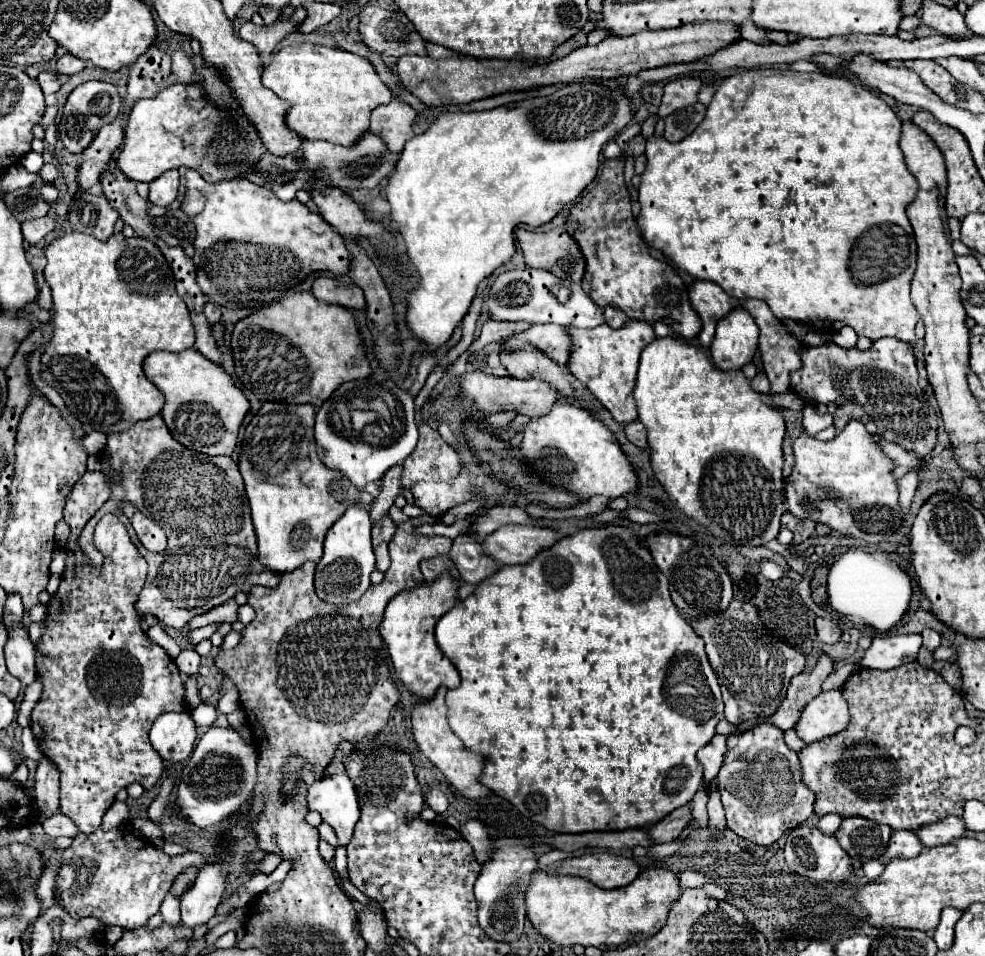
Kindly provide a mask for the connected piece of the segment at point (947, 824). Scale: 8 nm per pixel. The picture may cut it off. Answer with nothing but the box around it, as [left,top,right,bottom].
[917,816,967,846]

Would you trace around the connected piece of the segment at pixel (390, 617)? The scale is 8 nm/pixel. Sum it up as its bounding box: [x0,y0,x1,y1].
[379,574,459,700]

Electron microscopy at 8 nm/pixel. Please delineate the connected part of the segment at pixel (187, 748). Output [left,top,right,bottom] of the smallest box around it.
[149,712,197,762]

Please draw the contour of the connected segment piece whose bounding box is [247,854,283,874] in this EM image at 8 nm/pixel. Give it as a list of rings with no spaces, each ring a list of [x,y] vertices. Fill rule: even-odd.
[[[267,854],[267,856],[261,860],[261,864],[249,864],[247,870],[261,870],[261,872],[265,872],[265,874],[271,874],[271,872],[279,866],[281,860],[283,860],[283,858],[277,856],[277,854]]]

